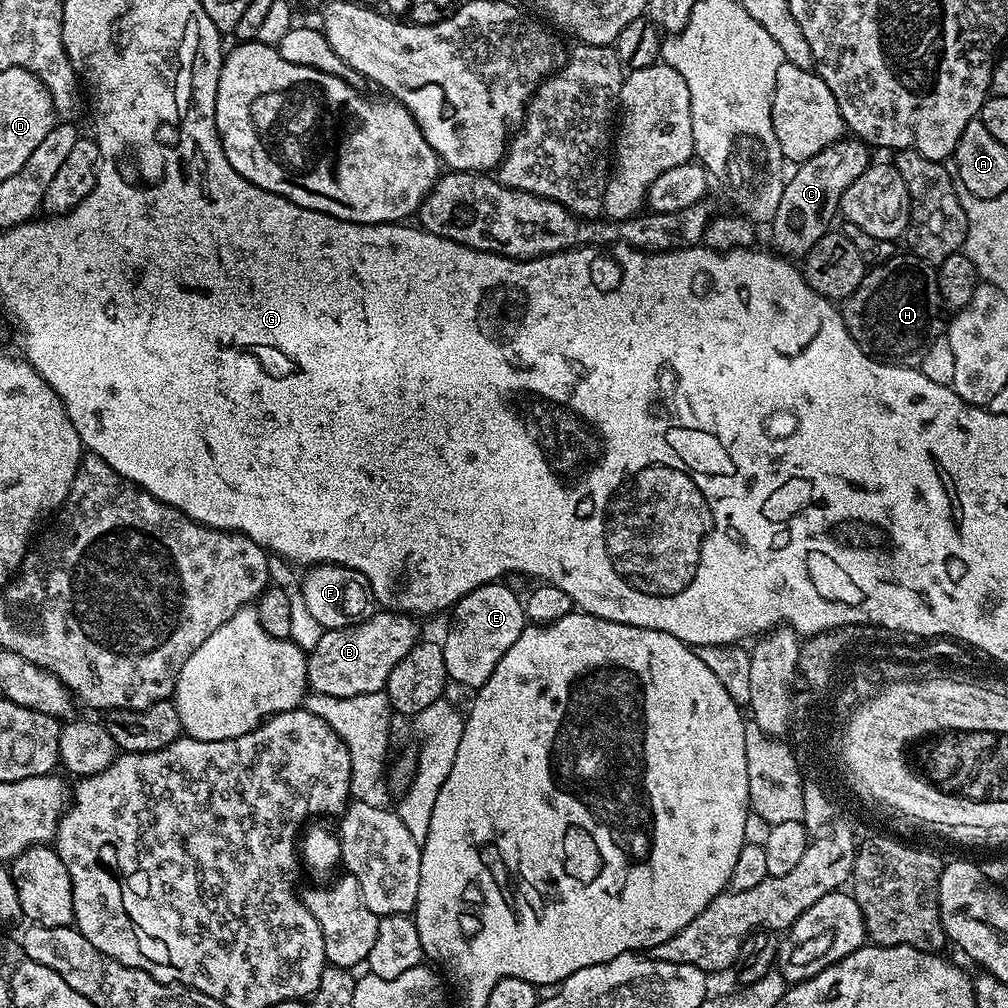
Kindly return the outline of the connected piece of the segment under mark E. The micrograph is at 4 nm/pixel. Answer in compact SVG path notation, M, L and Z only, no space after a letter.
M504 582L483 584L463 596L451 609L450 615L452 625L442 639L449 681L453 685L479 690L490 674L494 674L498 662L502 662L502 654L518 642L526 629L523 599L519 595L516 597Z

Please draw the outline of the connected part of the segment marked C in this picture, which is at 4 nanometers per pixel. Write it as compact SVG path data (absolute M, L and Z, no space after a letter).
M842 138L814 158L799 161L796 173L784 180L782 202L778 202L778 214L770 221L772 244L779 255L785 258L802 258L829 231L828 215L837 211L840 195L870 166L869 145L855 138Z

